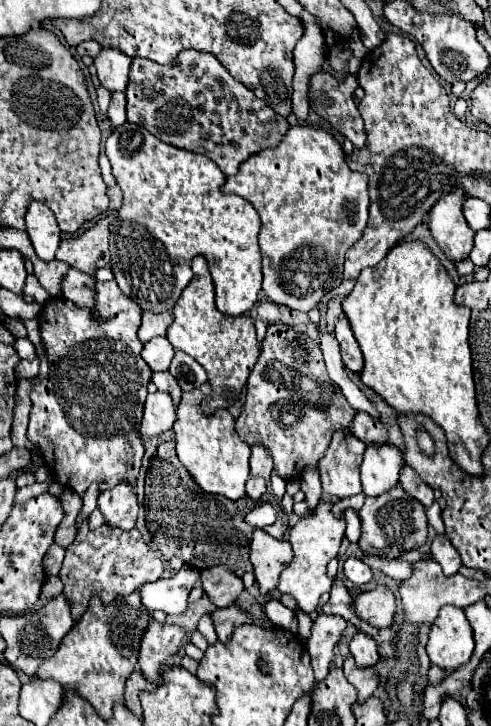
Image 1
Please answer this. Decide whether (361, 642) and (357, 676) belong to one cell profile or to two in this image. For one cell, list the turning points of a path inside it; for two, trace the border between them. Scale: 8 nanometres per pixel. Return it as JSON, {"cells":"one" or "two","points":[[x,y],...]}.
{"cells":"two","points":[[351,655],[355,658],[356,664],[359,667],[375,666]]}

